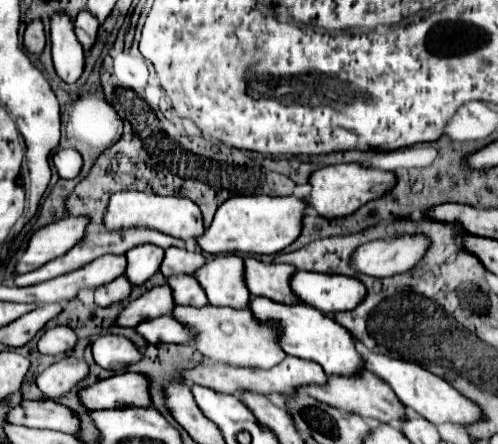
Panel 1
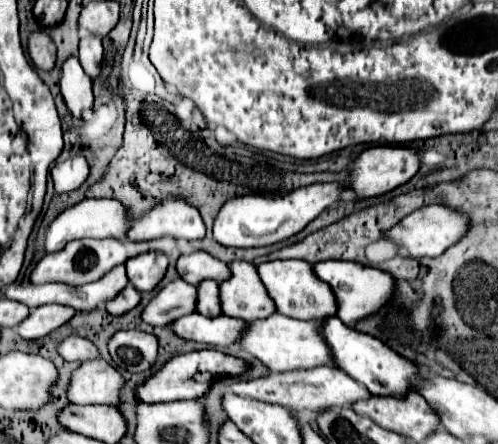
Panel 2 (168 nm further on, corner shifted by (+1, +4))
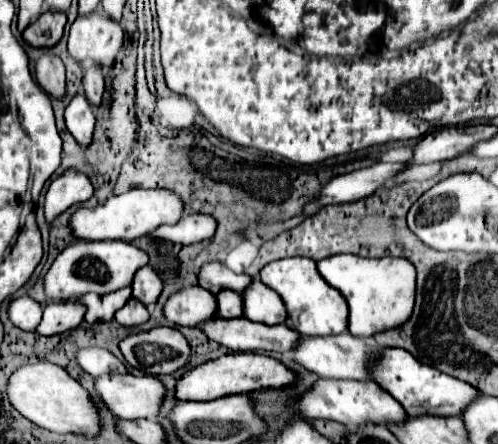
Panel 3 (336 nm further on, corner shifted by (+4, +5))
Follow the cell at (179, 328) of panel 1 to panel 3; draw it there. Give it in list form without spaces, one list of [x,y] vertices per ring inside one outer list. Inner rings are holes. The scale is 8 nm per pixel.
[[[248,318],[210,320],[200,326],[210,340],[234,350],[234,352],[280,352],[292,350],[292,344],[300,340],[298,332],[292,332],[286,324],[268,326],[252,322]]]

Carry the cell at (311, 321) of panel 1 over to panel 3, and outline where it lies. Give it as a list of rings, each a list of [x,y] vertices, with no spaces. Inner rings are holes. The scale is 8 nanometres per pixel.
[[[388,348],[382,352],[378,360],[372,362],[372,374],[374,380],[388,390],[410,416],[420,416],[424,412],[434,416],[460,416],[464,408],[476,400],[476,394],[480,392],[472,388],[472,384],[466,384],[462,380],[456,380],[432,366],[426,366],[418,362],[410,352],[404,352],[402,348]]]

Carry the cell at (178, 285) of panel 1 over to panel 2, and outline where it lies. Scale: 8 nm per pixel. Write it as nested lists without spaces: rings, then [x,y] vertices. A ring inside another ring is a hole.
[[[201,281],[197,285],[197,293],[199,293],[199,301],[195,305],[197,313],[203,313],[203,315],[209,315],[209,317],[215,317],[215,315],[221,315],[221,309],[219,309],[219,289],[217,289],[217,281]]]

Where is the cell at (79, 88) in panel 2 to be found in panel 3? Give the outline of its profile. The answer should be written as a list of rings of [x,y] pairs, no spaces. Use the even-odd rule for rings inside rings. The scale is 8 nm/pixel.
[[[78,94],[72,98],[72,102],[66,108],[66,126],[70,130],[70,134],[76,138],[76,142],[80,146],[88,146],[92,142],[92,134],[94,134],[94,110],[88,104],[88,100]]]

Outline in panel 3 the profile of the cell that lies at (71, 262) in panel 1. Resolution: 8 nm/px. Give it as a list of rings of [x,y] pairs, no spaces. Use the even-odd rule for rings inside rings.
[[[104,240],[104,242],[76,242],[68,246],[50,266],[44,290],[50,302],[54,300],[76,300],[84,294],[108,294],[120,288],[132,286],[134,274],[148,264],[148,254],[140,248],[122,242],[122,240]]]

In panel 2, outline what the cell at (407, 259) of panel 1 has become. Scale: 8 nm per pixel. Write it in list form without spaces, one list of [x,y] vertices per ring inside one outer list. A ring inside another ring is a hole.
[[[429,205],[429,207],[421,207],[413,211],[403,221],[399,221],[393,229],[385,231],[385,239],[393,241],[397,245],[397,251],[405,257],[411,257],[411,259],[437,257],[447,247],[457,243],[459,237],[463,237],[463,233],[467,231],[467,227],[469,227],[469,221],[463,213],[455,213],[453,209],[445,205]]]

